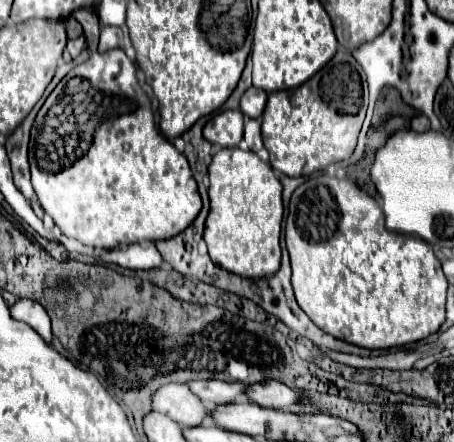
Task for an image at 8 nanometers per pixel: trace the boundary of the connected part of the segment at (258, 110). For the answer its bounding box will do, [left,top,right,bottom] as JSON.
[240,87,268,119]

